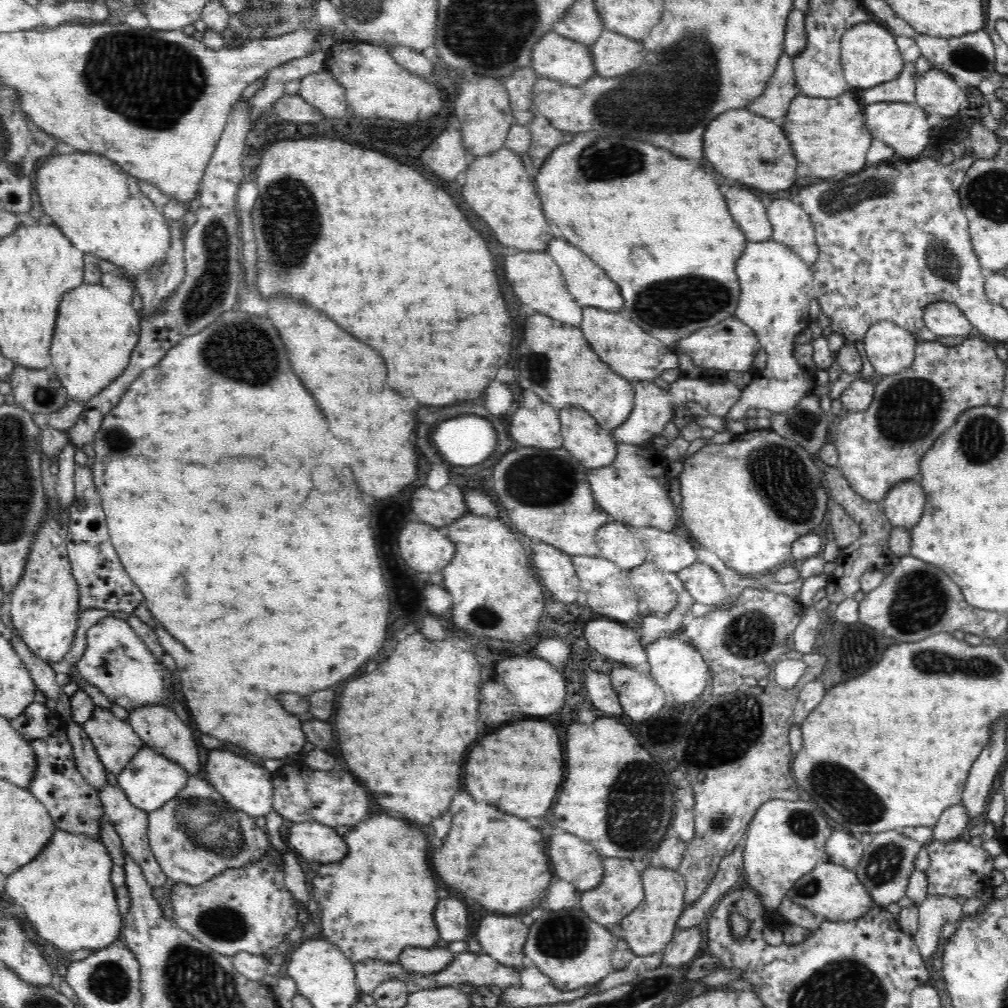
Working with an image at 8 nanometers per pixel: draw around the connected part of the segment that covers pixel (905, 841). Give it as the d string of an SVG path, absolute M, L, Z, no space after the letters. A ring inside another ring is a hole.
M897 829L875 832L871 836L872 840L864 846L862 858L854 871L875 900L875 908L881 908L906 896L910 875L915 871L916 856L925 844L902 835Z

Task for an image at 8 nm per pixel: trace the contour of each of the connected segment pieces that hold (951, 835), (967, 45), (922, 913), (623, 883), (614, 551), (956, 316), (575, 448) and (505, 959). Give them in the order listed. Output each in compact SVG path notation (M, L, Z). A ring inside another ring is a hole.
M960 801L944 809L944 812L938 817L936 824L933 826L934 834L931 842L951 842L960 837L964 828L969 827L968 811L962 804L963 802Z
M984 29L958 38L946 39L916 34L915 42L921 55L927 58L934 68L951 74L951 77L964 87L978 87L984 78L996 71L994 44Z
M927 895L916 907L918 929L913 935L913 943L922 959L929 960L940 948L943 926L947 921L956 923L961 919L963 905L946 895Z
M602 857L601 863L604 872L600 884L596 885L596 888L585 889L584 892L580 892L579 906L590 920L607 927L608 924L618 924L621 917L632 912L636 905L641 903L644 891L640 880L641 872L634 868L630 859Z
M608 521L596 531L598 556L611 560L618 568L629 572L648 560L645 546L633 533L634 528Z
M949 302L928 303L924 308L922 320L930 332L940 336L968 336L976 335L972 323L964 313Z
M565 406L557 410L560 419L562 448L570 452L572 457L585 468L602 468L612 464L616 458L616 445L610 432L602 428L596 419L588 414L583 408Z
M488 915L478 922L478 942L484 954L504 967L520 968L523 964L528 928L512 916Z

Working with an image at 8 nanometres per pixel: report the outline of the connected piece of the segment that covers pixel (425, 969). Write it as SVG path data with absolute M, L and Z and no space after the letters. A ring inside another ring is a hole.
M406 948L398 956L398 963L407 972L424 974L438 974L454 960L454 954L446 948Z

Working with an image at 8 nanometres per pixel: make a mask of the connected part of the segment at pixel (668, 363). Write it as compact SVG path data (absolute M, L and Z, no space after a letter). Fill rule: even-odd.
M583 307L578 327L601 362L631 382L652 380L664 370L678 366L678 355L675 352L670 351L660 340L646 334L635 322L624 318L622 312L618 314L600 308Z

